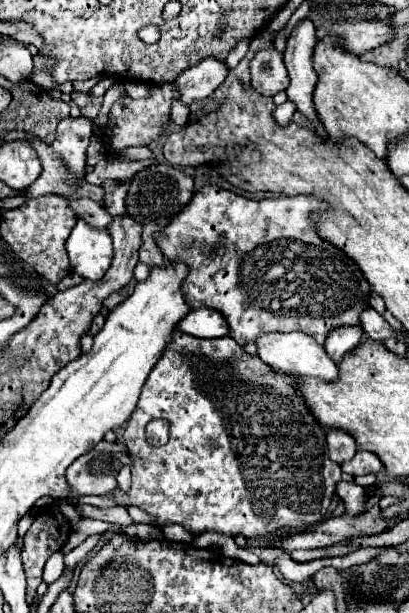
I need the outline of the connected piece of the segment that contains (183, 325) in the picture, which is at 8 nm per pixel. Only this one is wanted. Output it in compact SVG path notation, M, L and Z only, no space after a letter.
M209 308L191 310L177 324L177 328L181 332L187 332L197 338L219 338L219 336L223 338L225 334L229 334L229 326L227 326L225 318L217 310L209 310Z

